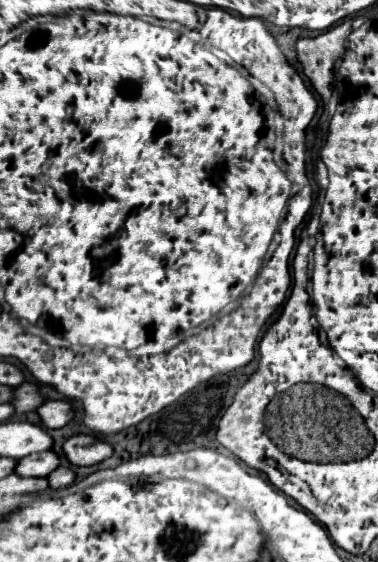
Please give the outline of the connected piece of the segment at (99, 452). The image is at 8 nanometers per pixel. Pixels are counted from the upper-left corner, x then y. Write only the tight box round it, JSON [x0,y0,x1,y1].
[62,434,112,466]

